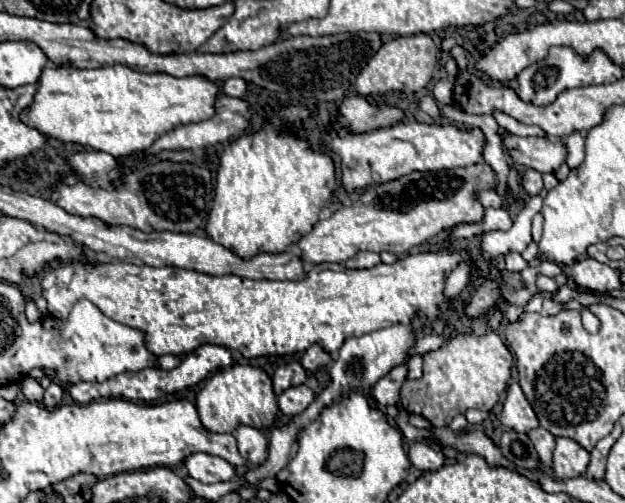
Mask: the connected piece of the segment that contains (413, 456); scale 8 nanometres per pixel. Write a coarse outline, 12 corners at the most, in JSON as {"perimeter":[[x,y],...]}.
{"perimeter":[[414,443],[408,449],[412,465],[436,471],[446,457],[438,447]]}

